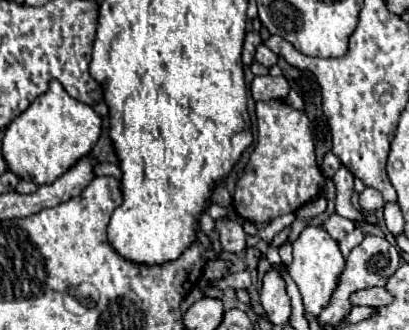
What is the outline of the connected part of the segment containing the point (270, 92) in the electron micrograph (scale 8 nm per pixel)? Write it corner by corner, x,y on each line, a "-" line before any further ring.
255,77
251,83
251,97
255,101
285,99
289,93
289,83
285,77

